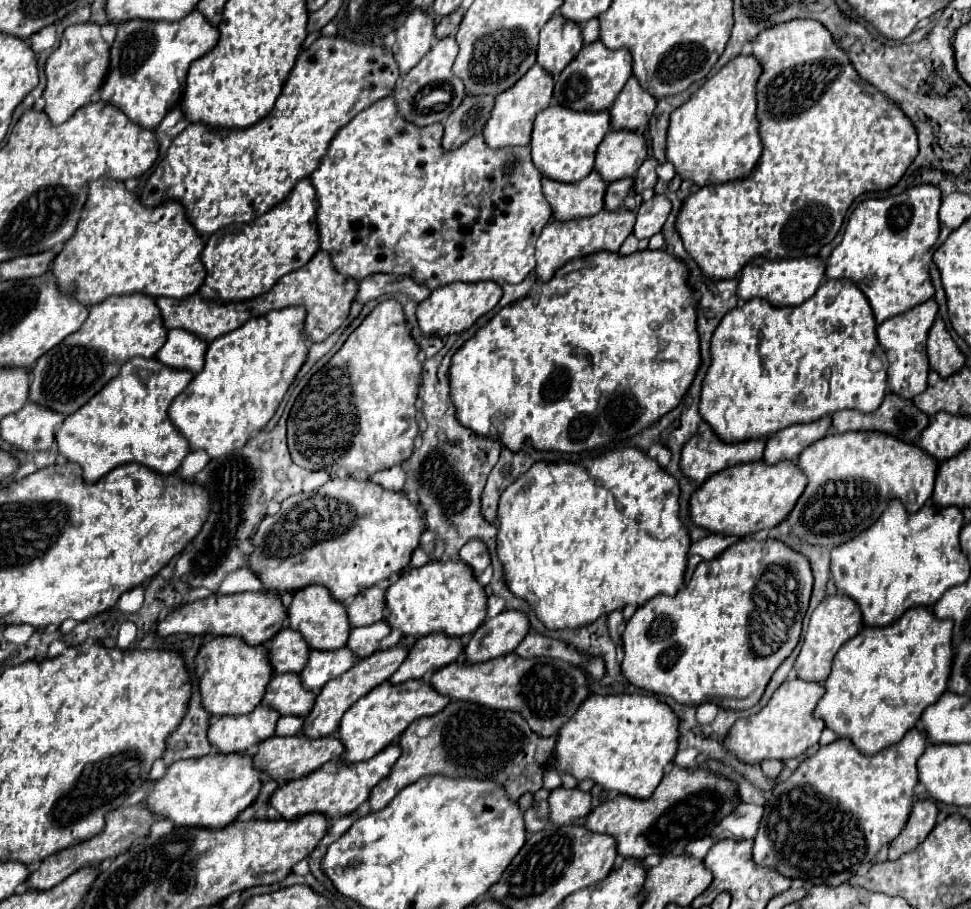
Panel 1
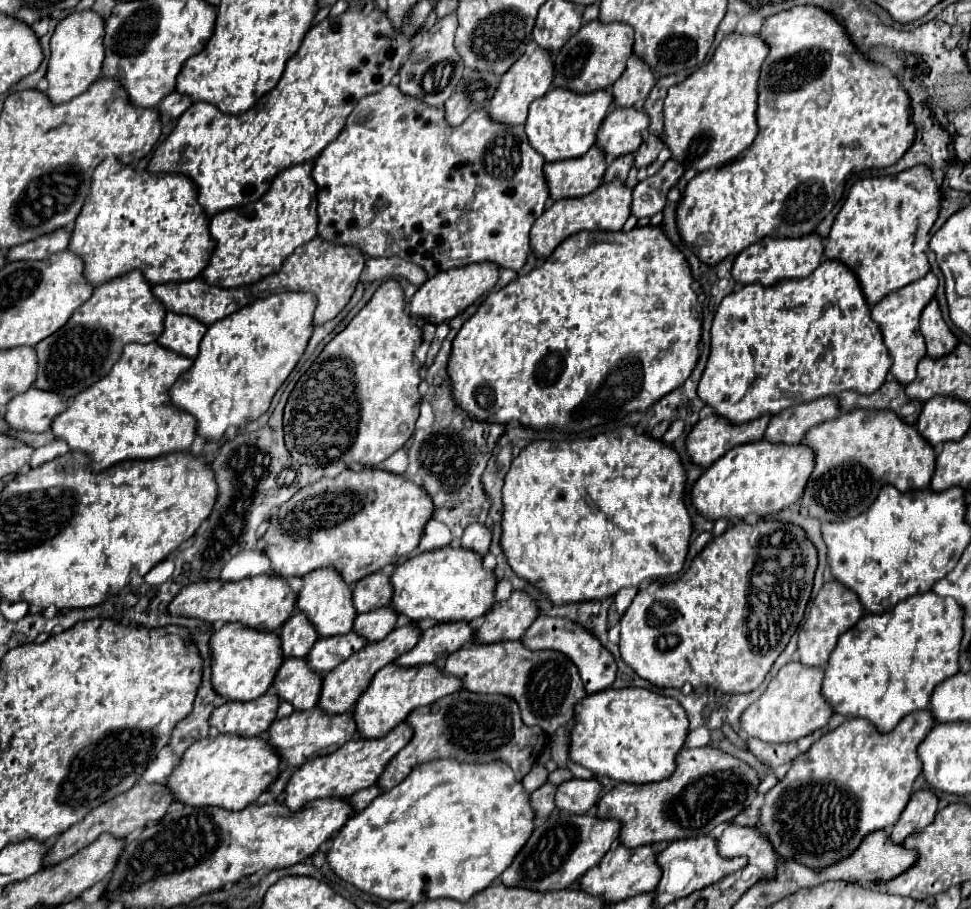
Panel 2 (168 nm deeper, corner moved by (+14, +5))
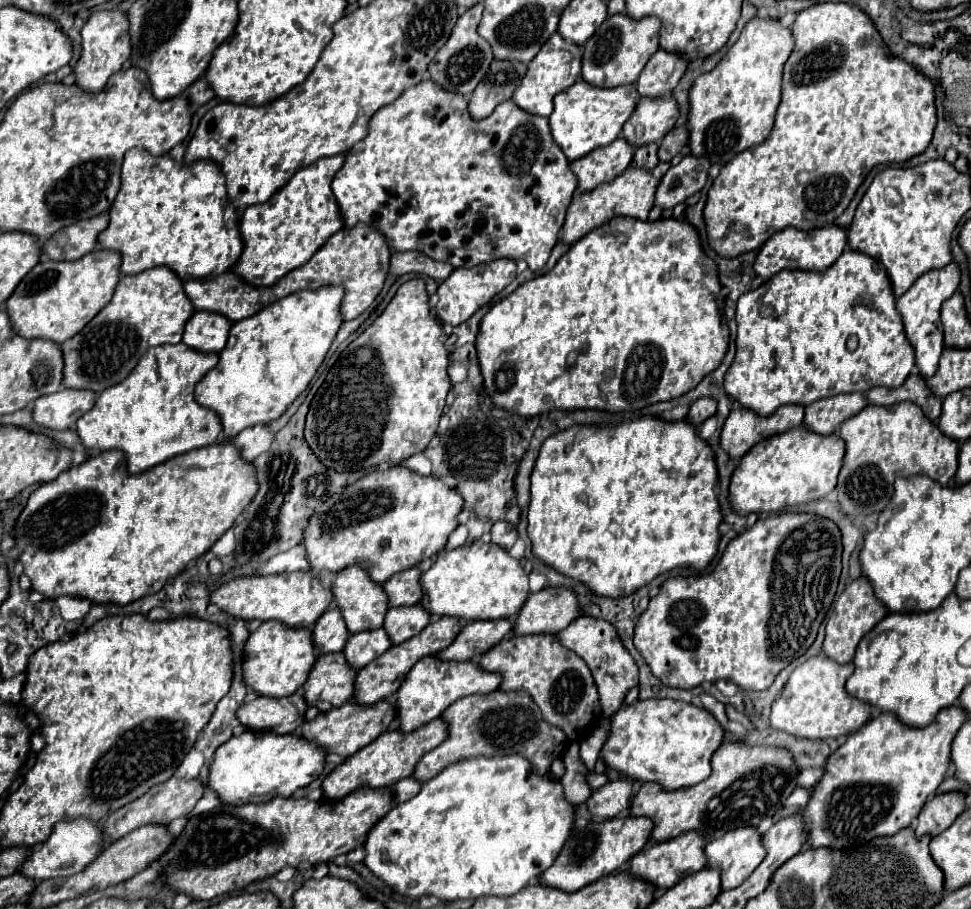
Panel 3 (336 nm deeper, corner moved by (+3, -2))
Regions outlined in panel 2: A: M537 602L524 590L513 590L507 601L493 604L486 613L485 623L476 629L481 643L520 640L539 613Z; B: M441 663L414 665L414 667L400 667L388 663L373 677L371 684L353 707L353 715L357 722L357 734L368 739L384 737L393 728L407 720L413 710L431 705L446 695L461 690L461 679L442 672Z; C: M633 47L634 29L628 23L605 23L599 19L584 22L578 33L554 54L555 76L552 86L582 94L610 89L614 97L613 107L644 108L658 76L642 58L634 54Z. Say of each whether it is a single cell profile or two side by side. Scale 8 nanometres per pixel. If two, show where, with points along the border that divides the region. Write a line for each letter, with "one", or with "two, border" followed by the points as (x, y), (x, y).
A: one
B: one
C: two, border (633, 54), (626, 60), (624, 70), (611, 88)

